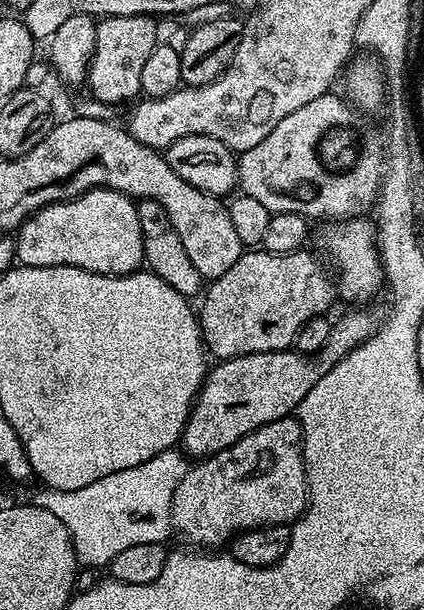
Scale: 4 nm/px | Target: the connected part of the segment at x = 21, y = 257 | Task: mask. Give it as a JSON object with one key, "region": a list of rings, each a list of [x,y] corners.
{"region":[[[94,188],[75,200],[61,200],[29,216],[16,232],[16,260],[22,266],[72,266],[105,276],[126,276],[143,267],[144,238],[140,234],[138,205],[131,197],[111,188]]]}

